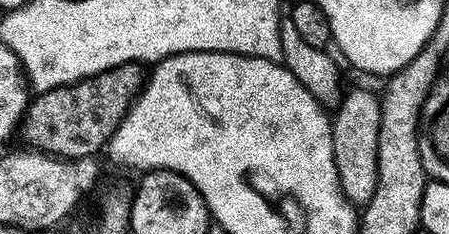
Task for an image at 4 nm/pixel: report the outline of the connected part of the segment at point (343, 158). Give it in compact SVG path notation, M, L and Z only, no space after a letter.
M354 89L348 94L345 92L336 107L336 114L333 112L330 120L338 183L351 205L363 207L374 195L374 187L378 183L378 131L382 119L380 99L368 89Z

